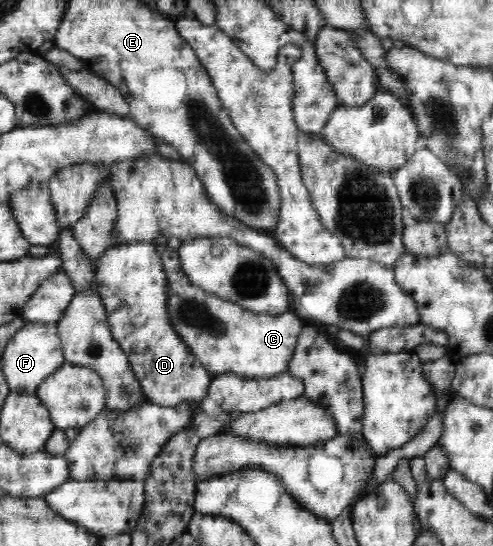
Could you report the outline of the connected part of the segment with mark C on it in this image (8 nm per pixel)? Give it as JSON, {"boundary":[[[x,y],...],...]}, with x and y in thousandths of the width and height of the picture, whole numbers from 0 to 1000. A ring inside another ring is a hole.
{"boundary":[[[341,454],[327,465],[335,509],[339,509],[339,575],[351,604],[387,648],[396,652],[422,683],[430,689],[454,683],[479,683],[487,690],[544,692],[568,689],[584,679],[584,665],[592,656],[609,606],[619,597],[594,570],[580,570],[566,577],[517,573],[454,549],[404,524],[391,522],[373,502],[357,456]]]}

